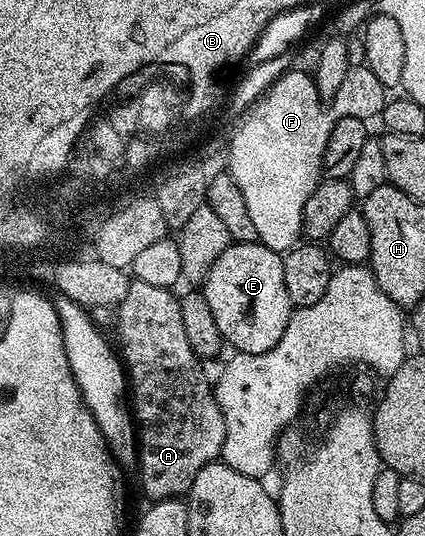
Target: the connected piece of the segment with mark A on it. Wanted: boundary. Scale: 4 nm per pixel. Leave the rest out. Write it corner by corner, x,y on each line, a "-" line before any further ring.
133,280
127,294
115,308
115,344
131,389
131,409
137,427
136,438
139,441
139,477
141,476
141,488
149,495
150,501
184,497
191,482
195,482
195,474
199,474
205,464
212,464
220,457
225,433
223,414
213,396
210,381
205,381
202,361
191,350
191,342
187,342
187,330
183,330
183,317
179,315
180,299
173,295
168,288

